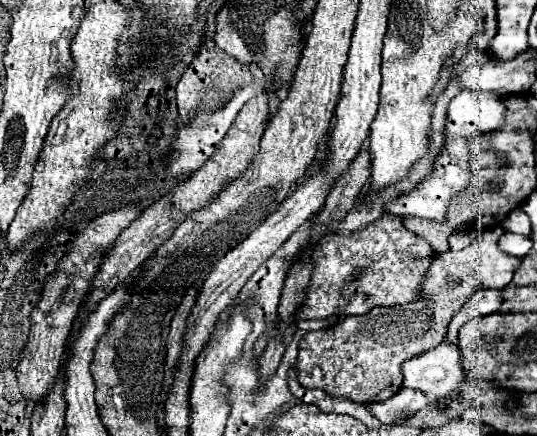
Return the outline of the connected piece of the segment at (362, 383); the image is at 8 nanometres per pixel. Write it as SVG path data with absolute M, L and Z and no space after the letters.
M497 226L459 252L449 250L437 254L421 284L419 300L379 306L361 316L345 316L331 328L307 332L299 342L299 384L359 404L391 398L403 386L403 362L441 344L453 314L459 312L475 292L489 288L501 290L511 282L521 258L507 256L497 248L497 236L501 234L503 228Z

